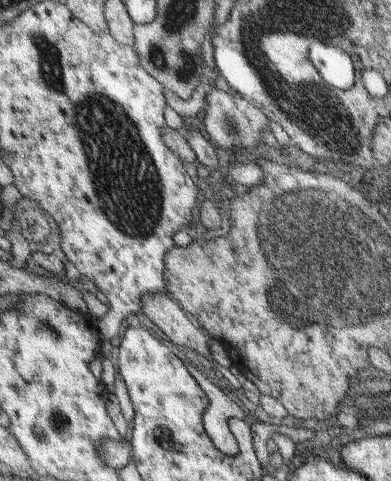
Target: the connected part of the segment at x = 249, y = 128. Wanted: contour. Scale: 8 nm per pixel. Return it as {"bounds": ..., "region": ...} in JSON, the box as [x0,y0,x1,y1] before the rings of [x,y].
{"bounds":[204,88,269,150],"region":[[[215,88],[206,97],[204,127],[207,136],[218,146],[227,150],[230,148],[249,148],[261,142],[261,132],[269,129],[269,118],[257,109],[252,102],[245,100],[244,96],[235,95],[233,92],[223,92]]]}

